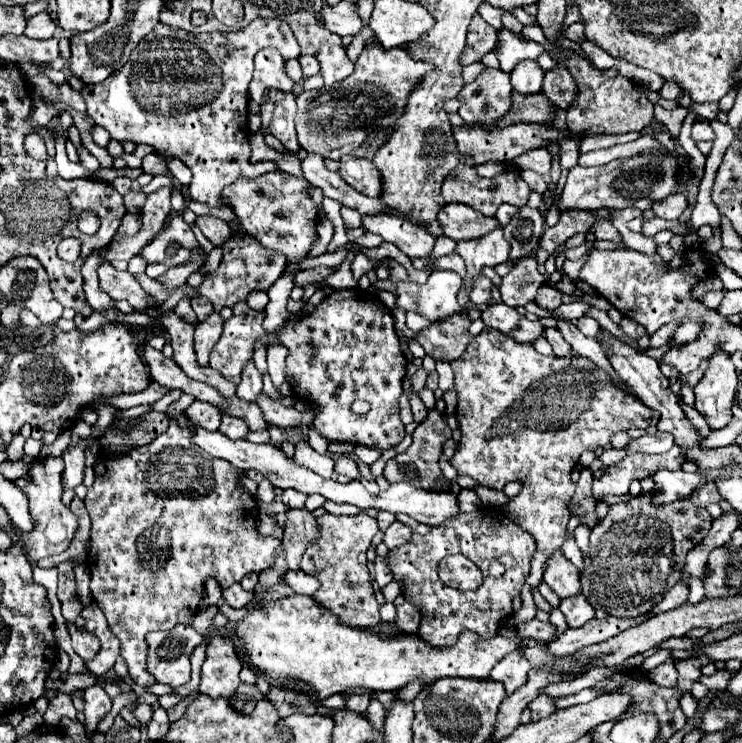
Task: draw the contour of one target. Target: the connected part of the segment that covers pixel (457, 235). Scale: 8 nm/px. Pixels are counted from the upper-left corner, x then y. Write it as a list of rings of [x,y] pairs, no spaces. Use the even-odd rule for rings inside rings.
[[[458,202],[446,204],[438,220],[444,228],[444,234],[456,242],[482,238],[488,232],[500,228],[500,222],[494,216],[484,216],[478,210],[466,204],[458,204]]]

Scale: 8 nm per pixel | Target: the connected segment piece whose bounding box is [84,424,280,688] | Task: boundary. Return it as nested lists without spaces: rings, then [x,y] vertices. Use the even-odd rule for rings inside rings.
[[[170,424],[170,428],[150,444],[130,448],[118,456],[102,454],[94,464],[94,474],[96,480],[84,498],[92,520],[86,558],[90,590],[108,620],[110,632],[120,640],[120,652],[134,684],[148,688],[156,684],[156,680],[146,670],[146,634],[152,630],[170,630],[178,622],[192,624],[208,576],[216,578],[222,588],[228,588],[250,572],[258,574],[274,564],[274,552],[280,540],[258,534],[256,502],[238,484],[238,476],[244,472],[230,468],[226,460],[218,460],[202,452],[196,444],[190,444],[190,436],[186,436],[178,424]],[[184,490],[204,490],[204,496],[190,498]]]

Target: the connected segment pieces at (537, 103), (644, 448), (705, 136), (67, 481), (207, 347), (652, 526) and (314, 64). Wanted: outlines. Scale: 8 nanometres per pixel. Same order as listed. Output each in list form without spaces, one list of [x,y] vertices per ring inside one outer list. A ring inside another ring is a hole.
[[[514,92],[512,96],[512,112],[506,116],[506,120],[498,120],[498,128],[520,124],[520,122],[552,122],[552,110],[556,106],[546,100],[546,96],[540,92],[538,96],[522,96]]]
[[[656,432],[656,434],[646,434],[642,438],[632,438],[626,446],[630,454],[634,452],[646,452],[646,454],[660,454],[668,452],[674,446],[674,436],[670,432]]]
[[[698,120],[692,124],[692,138],[698,140],[714,140],[714,130],[710,128],[710,122]]]
[[[78,442],[62,454],[62,460],[64,460],[62,486],[64,486],[64,490],[72,490],[78,484],[82,484],[82,478],[84,478],[84,448],[86,448],[86,442]]]
[[[212,312],[204,322],[196,326],[196,338],[194,338],[194,350],[196,350],[196,360],[200,366],[208,366],[208,356],[218,342],[218,336],[222,334],[222,324],[224,320],[220,318],[218,312]]]
[[[640,494],[630,502],[612,504],[606,518],[590,532],[590,542],[604,544],[604,550],[596,556],[584,556],[582,594],[594,608],[604,608],[618,618],[648,612],[678,582],[686,552],[706,538],[710,524],[712,518],[706,508],[696,508],[690,500],[654,508],[650,496]]]
[[[300,56],[298,60],[300,60],[300,66],[302,66],[302,74],[304,74],[304,78],[314,76],[314,74],[320,72],[320,64],[318,64],[318,60],[316,60],[314,56]]]

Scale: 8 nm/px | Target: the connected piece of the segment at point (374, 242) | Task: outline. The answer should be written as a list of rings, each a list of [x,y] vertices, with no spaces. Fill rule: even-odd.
[[[366,231],[360,239],[354,241],[355,244],[365,248],[376,248],[383,242],[384,241],[381,236],[370,233],[368,231]]]

